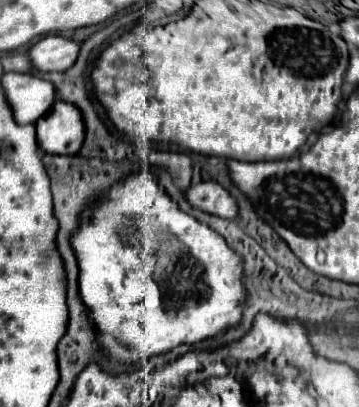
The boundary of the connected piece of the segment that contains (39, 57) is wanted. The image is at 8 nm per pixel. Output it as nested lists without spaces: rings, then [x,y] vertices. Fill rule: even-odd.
[[[47,36],[29,50],[29,56],[37,70],[67,70],[75,64],[79,56],[79,42],[63,36]]]

